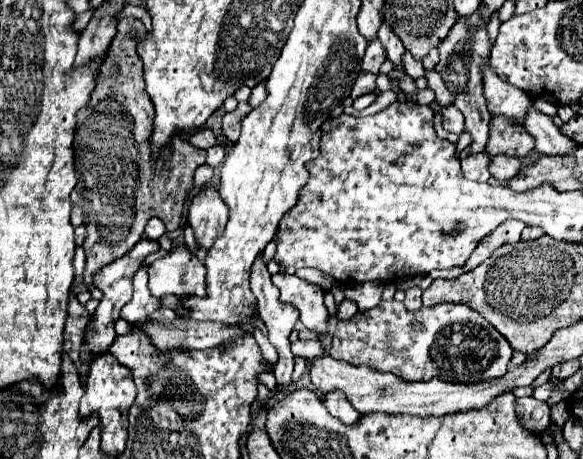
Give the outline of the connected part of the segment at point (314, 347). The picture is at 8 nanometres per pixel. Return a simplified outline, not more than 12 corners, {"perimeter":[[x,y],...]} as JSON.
{"perimeter":[[298,339],[292,353],[304,359],[324,355],[324,345],[318,339]]}

